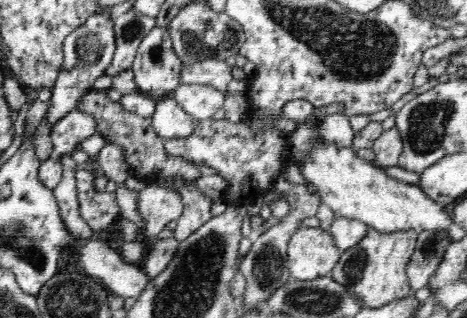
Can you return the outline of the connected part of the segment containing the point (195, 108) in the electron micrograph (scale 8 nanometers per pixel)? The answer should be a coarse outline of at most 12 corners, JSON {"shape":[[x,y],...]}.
{"shape":[[181,84],[173,98],[193,118],[206,121],[224,96],[206,84]]}

